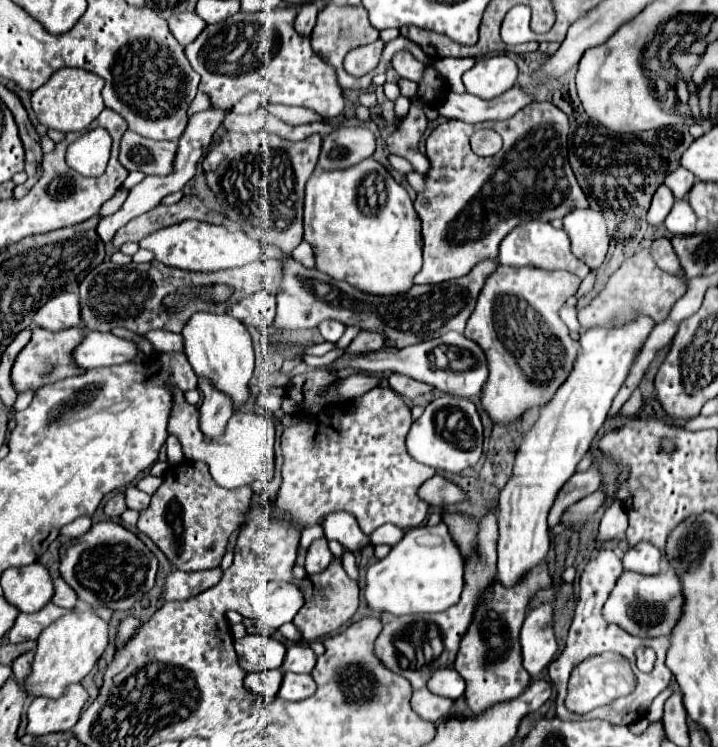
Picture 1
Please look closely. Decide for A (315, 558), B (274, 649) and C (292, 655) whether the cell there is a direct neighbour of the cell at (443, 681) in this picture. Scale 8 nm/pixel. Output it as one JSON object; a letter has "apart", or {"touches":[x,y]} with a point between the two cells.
{"A":"apart","B":"apart","C":"apart"}

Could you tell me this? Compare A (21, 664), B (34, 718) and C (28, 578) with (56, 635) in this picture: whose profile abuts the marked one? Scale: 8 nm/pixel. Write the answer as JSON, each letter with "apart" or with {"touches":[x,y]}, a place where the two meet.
{"A":{"touches":[31,666]},"B":{"touches":[57,696]},"C":"apart"}

